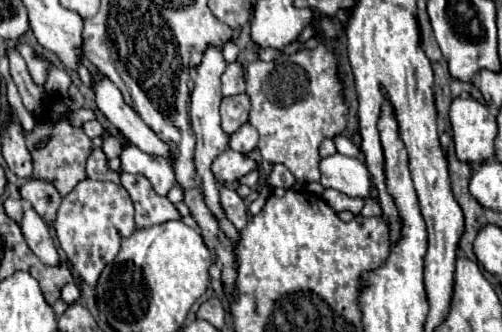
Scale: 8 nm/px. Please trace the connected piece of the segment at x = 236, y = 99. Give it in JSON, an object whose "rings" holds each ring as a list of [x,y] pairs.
{"rings":[[[237,94],[233,98],[223,98],[221,102],[221,124],[227,134],[233,134],[249,118],[249,96]]]}

